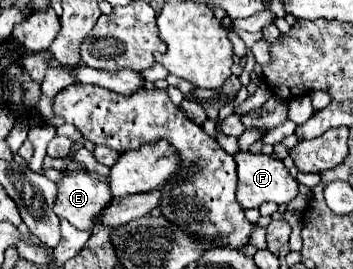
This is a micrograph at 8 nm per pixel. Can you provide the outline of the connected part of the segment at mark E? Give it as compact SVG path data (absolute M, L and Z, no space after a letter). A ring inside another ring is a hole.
M76 169L62 173L56 187L58 195L54 213L76 229L92 231L96 227L94 217L98 217L98 213L110 203L108 183L90 177L90 173L82 169Z

